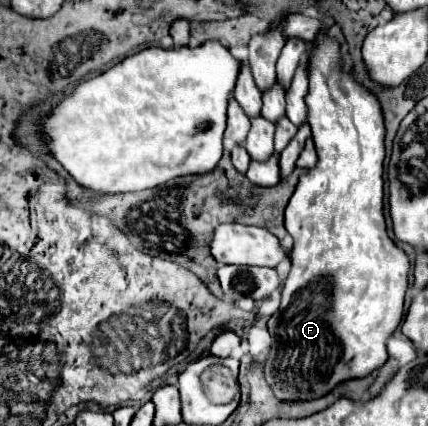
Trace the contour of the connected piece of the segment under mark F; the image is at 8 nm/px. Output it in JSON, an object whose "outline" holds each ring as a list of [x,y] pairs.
{"outline":[[[320,35],[314,45],[306,105],[318,161],[298,179],[296,191],[286,207],[286,231],[294,239],[290,251],[292,269],[282,285],[280,309],[268,319],[272,351],[264,363],[264,375],[278,401],[312,401],[328,395],[348,379],[368,377],[380,369],[388,361],[386,341],[402,321],[410,271],[406,253],[388,237],[382,211],[382,161],[386,151],[380,103],[352,75],[342,73],[340,47],[334,39]]]}

